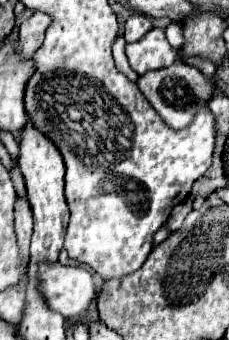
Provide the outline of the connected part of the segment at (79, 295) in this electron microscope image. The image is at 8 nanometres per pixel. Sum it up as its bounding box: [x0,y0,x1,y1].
[38,262,96,318]

